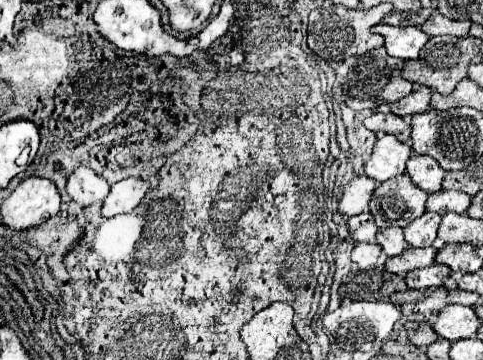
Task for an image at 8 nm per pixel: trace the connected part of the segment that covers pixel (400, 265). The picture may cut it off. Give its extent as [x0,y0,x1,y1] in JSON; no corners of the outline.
[385,247,437,277]

